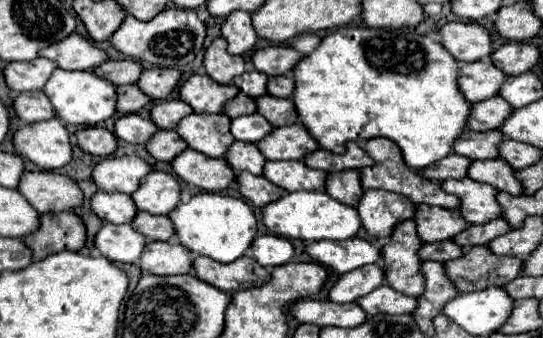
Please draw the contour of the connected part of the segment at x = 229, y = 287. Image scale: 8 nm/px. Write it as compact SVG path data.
M197 256L193 262L193 268L195 268L197 278L229 294L241 288L247 290L253 286L261 286L271 278L271 270L263 268L251 256L241 256L239 260L229 262L229 264L221 264L207 256Z

